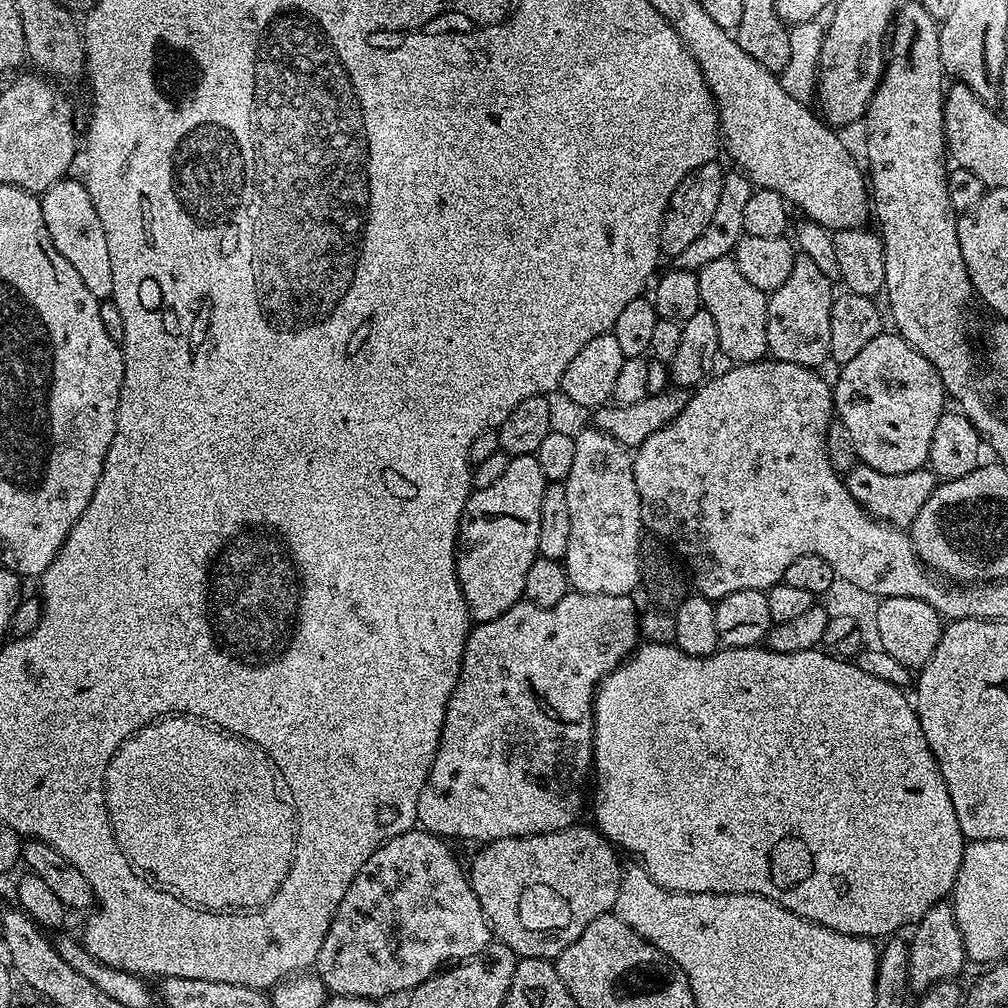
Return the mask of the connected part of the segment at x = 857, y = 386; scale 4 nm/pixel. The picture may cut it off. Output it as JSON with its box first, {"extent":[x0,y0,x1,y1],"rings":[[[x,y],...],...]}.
{"extent":[834,330,946,474],"rings":[[[884,330],[867,342],[839,372],[840,377],[834,380],[834,412],[846,430],[850,430],[857,461],[874,470],[882,470],[882,474],[902,474],[925,467],[934,426],[938,426],[938,418],[946,411],[944,383],[932,363],[922,358],[922,354],[918,354],[918,350],[914,350],[914,346],[907,344],[895,331]]]}

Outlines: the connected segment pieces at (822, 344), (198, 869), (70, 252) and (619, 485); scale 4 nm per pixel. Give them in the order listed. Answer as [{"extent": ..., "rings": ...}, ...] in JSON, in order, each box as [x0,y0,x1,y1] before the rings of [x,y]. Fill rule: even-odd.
[{"extent":[766,255,834,368],"rings":[[[797,255],[790,278],[768,296],[768,325],[766,338],[769,353],[782,362],[794,362],[798,366],[816,368],[829,359],[830,310],[834,297],[834,284],[818,270],[810,257]]]},{"extent":[104,714,298,910],"rings":[[[173,714],[166,716],[158,720],[153,720],[151,724],[147,724],[146,727],[140,729],[140,731],[134,733],[133,736],[129,736],[124,741],[122,747],[114,754],[114,758],[110,758],[110,762],[106,766],[106,774],[104,775],[104,805],[108,811],[108,817],[110,818],[110,826],[112,830],[118,830],[118,832],[126,832],[130,834],[134,828],[126,828],[122,830],[118,824],[120,822],[136,822],[136,826],[158,826],[162,830],[166,830],[166,836],[170,836],[170,854],[172,856],[166,864],[166,858],[156,862],[160,874],[168,880],[172,880],[174,884],[174,892],[176,893],[176,884],[178,886],[184,886],[184,882],[188,880],[188,874],[192,872],[192,876],[200,874],[204,880],[210,882],[210,890],[214,892],[214,888],[224,888],[224,896],[228,896],[226,900],[230,900],[230,910],[259,910],[264,905],[269,904],[274,898],[274,894],[278,890],[278,886],[282,886],[282,882],[288,876],[288,871],[292,865],[292,859],[296,853],[296,833],[298,831],[296,826],[296,804],[292,801],[292,789],[289,788],[286,778],[282,774],[280,767],[270,758],[270,754],[266,750],[262,750],[256,744],[253,744],[251,740],[243,740],[240,736],[234,736],[230,732],[225,732],[223,728],[218,728],[210,724],[205,724],[203,720],[196,719],[195,716],[186,716],[183,714]],[[128,810],[140,810],[138,814],[134,814],[136,818],[130,816]],[[146,810],[154,810],[154,814],[148,816]]]},{"extent":[39,178,114,300],"rings":[[[73,178],[59,180],[39,197],[42,206],[42,222],[46,222],[46,234],[54,242],[54,250],[74,266],[78,278],[96,300],[106,300],[114,290],[114,269],[110,267],[110,246],[106,246],[106,230],[102,230],[102,218],[94,210],[94,202],[88,193],[87,183],[80,184]]]},{"extent":[562,426,642,596],"rings":[[[589,426],[585,432],[577,431],[575,437],[574,466],[570,470],[570,474],[567,478],[562,481],[566,486],[566,498],[570,502],[570,546],[566,550],[562,561],[564,571],[568,573],[569,585],[571,585],[575,591],[585,592],[586,594],[618,594],[619,596],[627,596],[635,593],[635,588],[639,589],[642,584],[640,578],[640,542],[642,539],[640,515],[642,514],[642,506],[638,498],[638,486],[634,486],[633,453],[614,438],[610,438],[610,434],[600,431],[600,429],[595,426]]]}]

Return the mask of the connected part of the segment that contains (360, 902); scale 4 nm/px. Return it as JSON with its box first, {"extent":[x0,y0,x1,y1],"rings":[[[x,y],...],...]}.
{"extent":[314,830,493,1002],"rings":[[[413,830],[403,832],[394,838],[390,838],[358,870],[354,882],[350,882],[350,890],[342,898],[334,918],[330,922],[330,930],[326,930],[326,938],[322,942],[322,950],[318,954],[314,965],[315,975],[320,977],[325,989],[333,996],[358,996],[360,998],[370,998],[377,1002],[383,1001],[383,996],[396,996],[399,992],[403,994],[411,993],[412,989],[417,988],[422,982],[426,982],[430,977],[437,975],[445,966],[453,962],[463,962],[471,956],[479,954],[487,944],[493,943],[492,925],[488,923],[486,914],[478,902],[478,898],[472,889],[472,881],[466,875],[466,868],[456,861],[454,853],[448,849],[449,841],[432,833],[423,830]]]}

